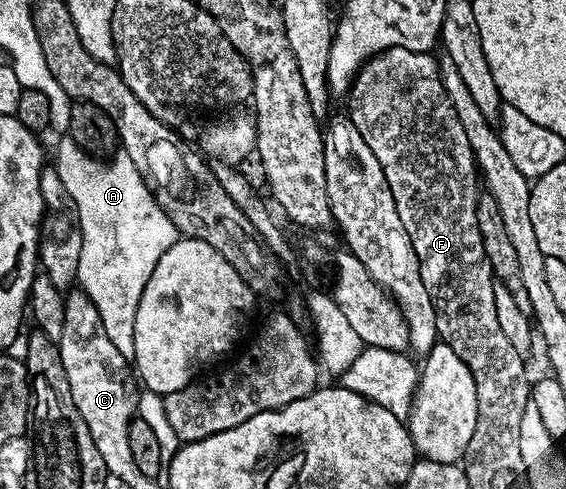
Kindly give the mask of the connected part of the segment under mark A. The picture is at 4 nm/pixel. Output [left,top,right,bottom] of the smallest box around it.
[52,136,178,359]

